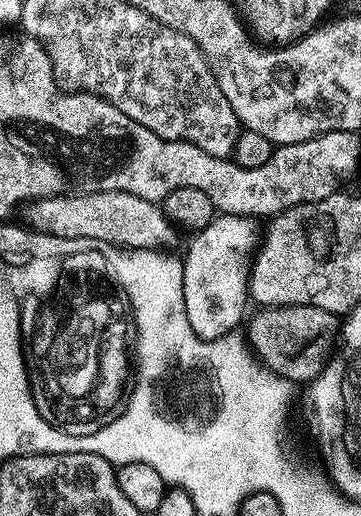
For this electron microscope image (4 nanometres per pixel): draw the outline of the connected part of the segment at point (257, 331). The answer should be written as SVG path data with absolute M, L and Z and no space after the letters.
M275 306L256 312L258 314L253 319L248 319L247 342L268 369L293 384L309 384L321 375L339 342L338 315L314 306Z

